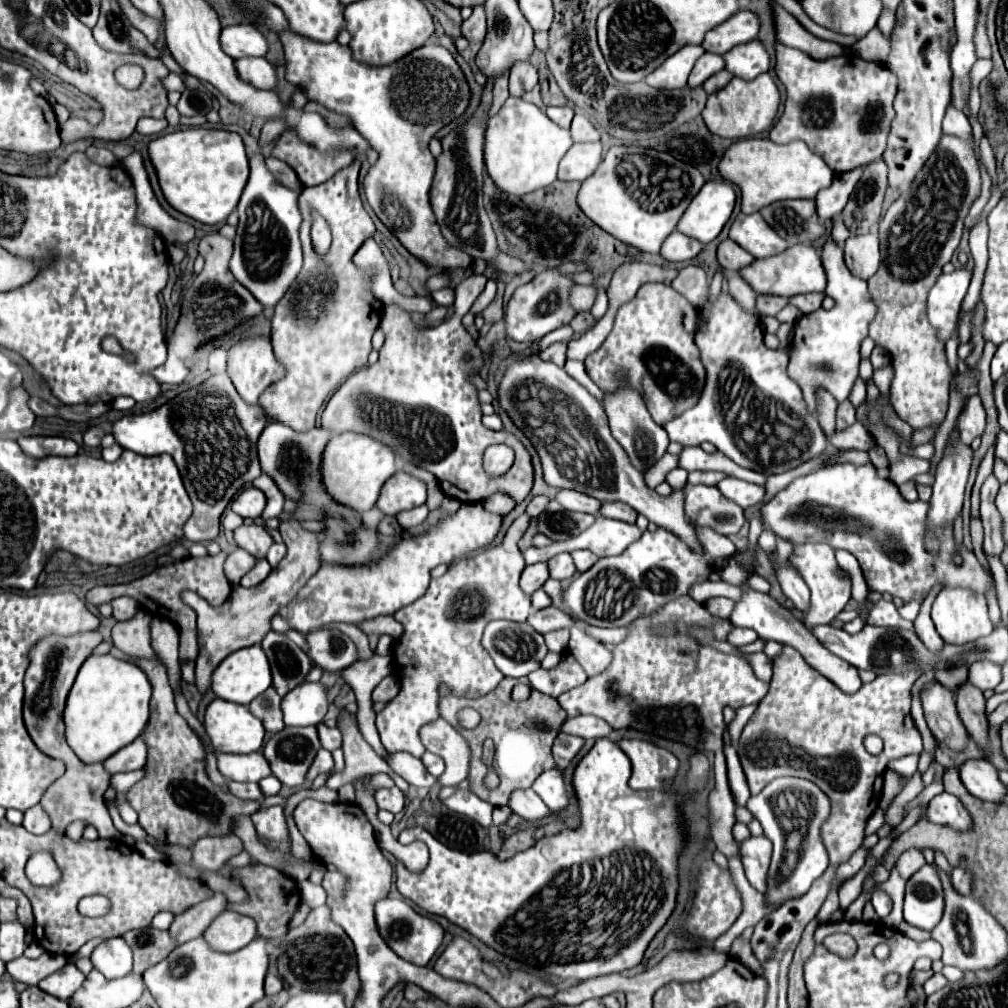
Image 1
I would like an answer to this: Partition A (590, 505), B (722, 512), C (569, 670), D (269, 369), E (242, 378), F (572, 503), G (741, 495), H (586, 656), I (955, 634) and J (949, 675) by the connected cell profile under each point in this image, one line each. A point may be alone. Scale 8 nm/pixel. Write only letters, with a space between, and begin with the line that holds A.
A F
B
C
D E
G
H
I
J

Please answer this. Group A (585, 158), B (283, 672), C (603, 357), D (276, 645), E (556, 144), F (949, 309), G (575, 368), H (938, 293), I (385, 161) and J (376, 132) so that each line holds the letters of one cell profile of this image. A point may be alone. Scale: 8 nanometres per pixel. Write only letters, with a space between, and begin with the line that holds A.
A
B D
C
E
F H
G
I J

